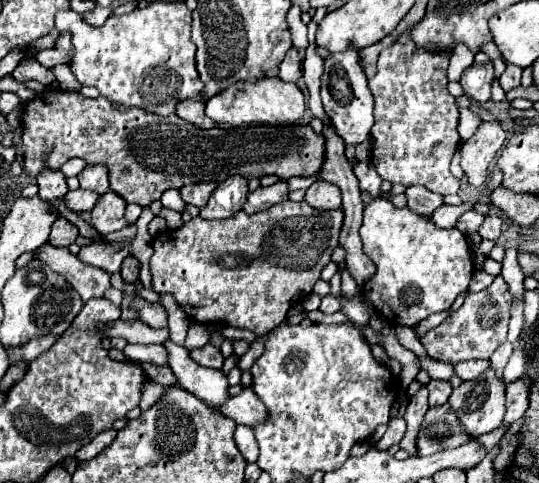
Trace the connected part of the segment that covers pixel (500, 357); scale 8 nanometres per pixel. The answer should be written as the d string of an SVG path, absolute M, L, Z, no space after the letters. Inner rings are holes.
M502 344L502 346L492 354L492 358L490 358L492 368L496 370L496 376L500 376L500 380L502 380L502 382L504 382L502 372L504 372L504 368L506 368L506 364L508 364L510 354L512 354L512 348L508 348L508 344Z

